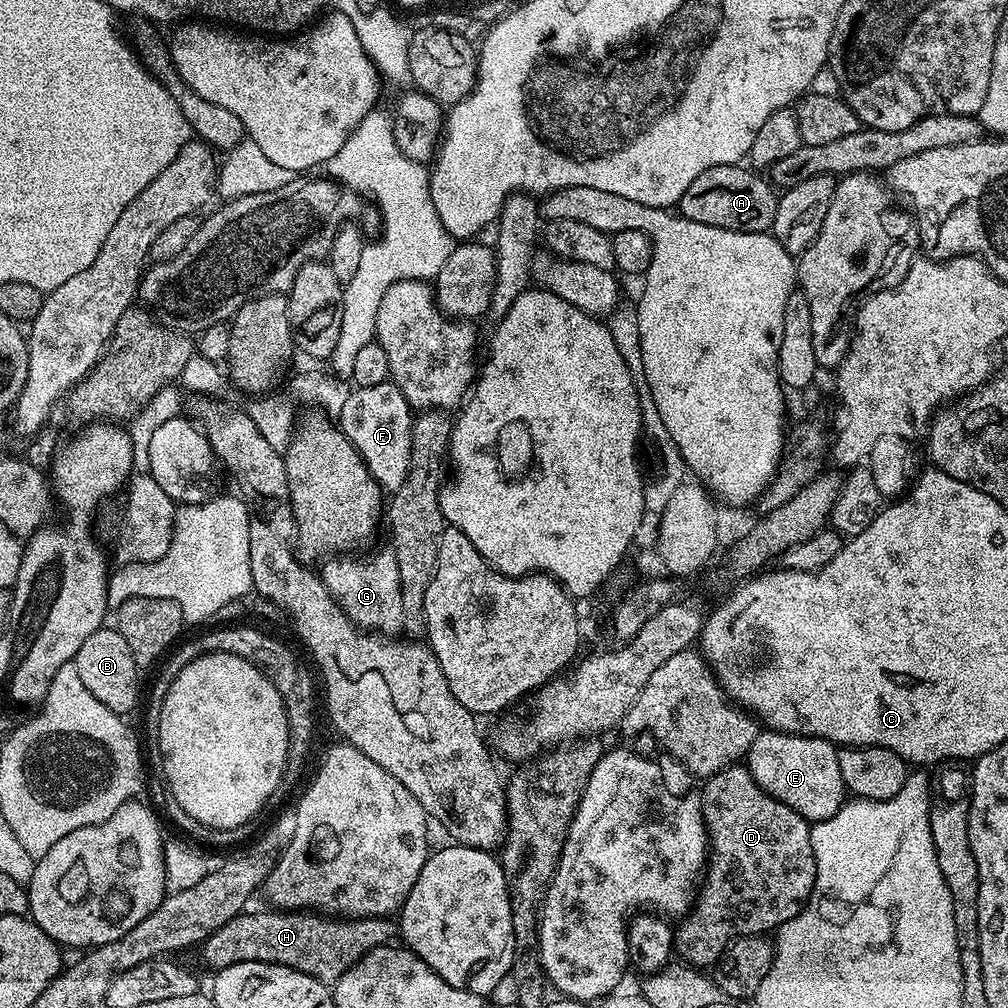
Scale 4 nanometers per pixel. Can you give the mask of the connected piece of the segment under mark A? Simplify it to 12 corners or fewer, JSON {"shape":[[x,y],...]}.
{"shape":[[740,164],[702,170],[679,215],[768,232],[778,192]]}

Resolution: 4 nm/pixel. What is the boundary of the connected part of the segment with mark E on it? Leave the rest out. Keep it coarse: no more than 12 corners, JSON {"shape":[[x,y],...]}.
{"shape":[[762,730],[746,766],[803,820],[846,802],[829,740]]}

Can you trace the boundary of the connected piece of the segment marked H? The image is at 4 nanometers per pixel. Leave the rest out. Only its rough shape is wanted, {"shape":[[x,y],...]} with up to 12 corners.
{"shape":[[245,910],[204,939],[219,970],[266,962],[335,985],[394,936],[382,916]]}

